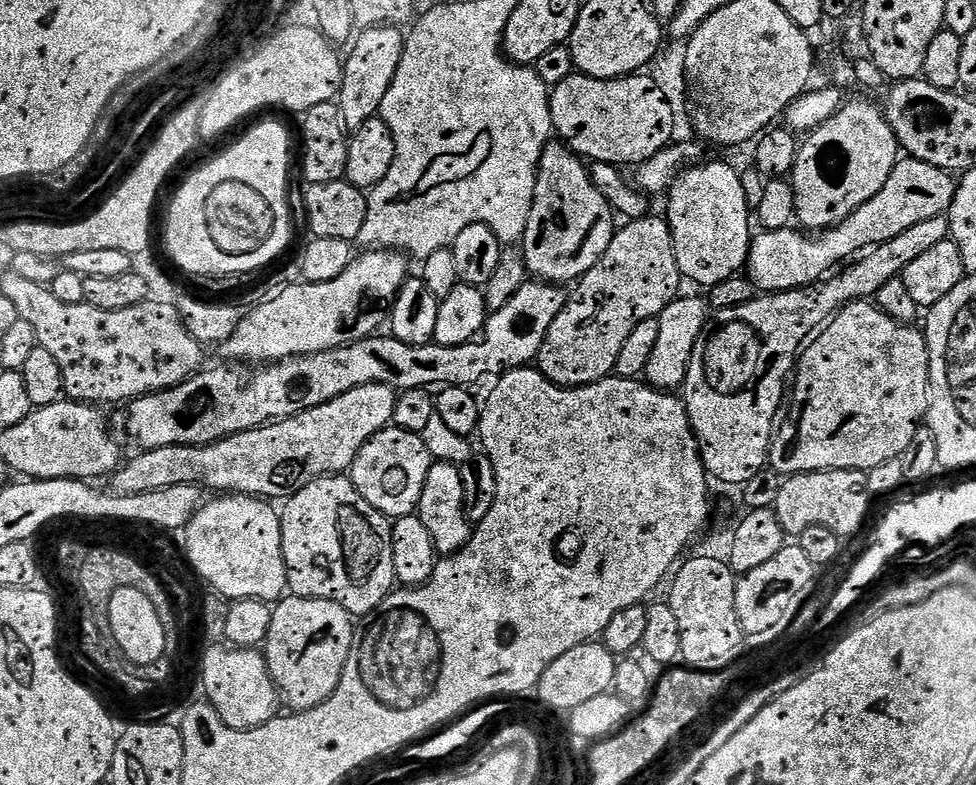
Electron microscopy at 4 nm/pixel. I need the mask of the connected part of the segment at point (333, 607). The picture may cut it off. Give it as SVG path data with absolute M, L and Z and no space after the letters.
M288 594L272 608L272 621L266 641L268 667L272 669L272 679L277 688L286 694L286 700L296 710L313 708L326 702L343 680L344 668L353 659L358 644L356 628L352 625L353 613L336 600L319 600L317 596L297 596Z

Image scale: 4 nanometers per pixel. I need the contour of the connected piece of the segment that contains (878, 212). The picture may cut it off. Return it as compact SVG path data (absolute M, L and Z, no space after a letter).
M901 158L897 160L886 186L882 186L870 202L854 210L854 214L850 214L843 224L812 235L795 232L796 228L792 226L761 231L752 241L746 272L752 275L753 282L764 294L807 288L823 281L835 264L843 265L877 244L885 244L898 238L898 234L906 234L910 226L918 226L918 222L926 222L926 218L945 215L952 207L957 187L953 173L938 170L938 166L930 166L921 160Z

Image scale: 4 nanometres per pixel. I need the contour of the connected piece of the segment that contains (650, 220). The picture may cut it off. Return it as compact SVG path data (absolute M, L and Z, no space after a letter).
M647 214L625 224L625 228L623 225L610 242L610 250L606 250L604 259L580 277L575 285L577 296L573 295L565 304L562 314L554 318L542 342L538 357L540 373L563 388L580 388L583 384L594 384L613 375L622 354L622 346L626 346L626 338L630 338L630 334L642 321L659 317L666 305L681 295L682 277L676 257L676 243L667 219L660 217L659 220L653 214Z

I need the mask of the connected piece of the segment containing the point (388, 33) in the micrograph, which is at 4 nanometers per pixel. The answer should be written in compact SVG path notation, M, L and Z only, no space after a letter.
M384 24L380 27L365 28L355 37L356 49L352 52L352 57L347 57L344 69L344 85L340 88L338 103L344 114L344 121L350 130L361 128L367 120L377 119L380 107L382 106L382 98L386 98L386 90L390 90L390 86L394 82L394 78L400 69L400 63L404 57L404 46L406 36L404 36L399 27Z

